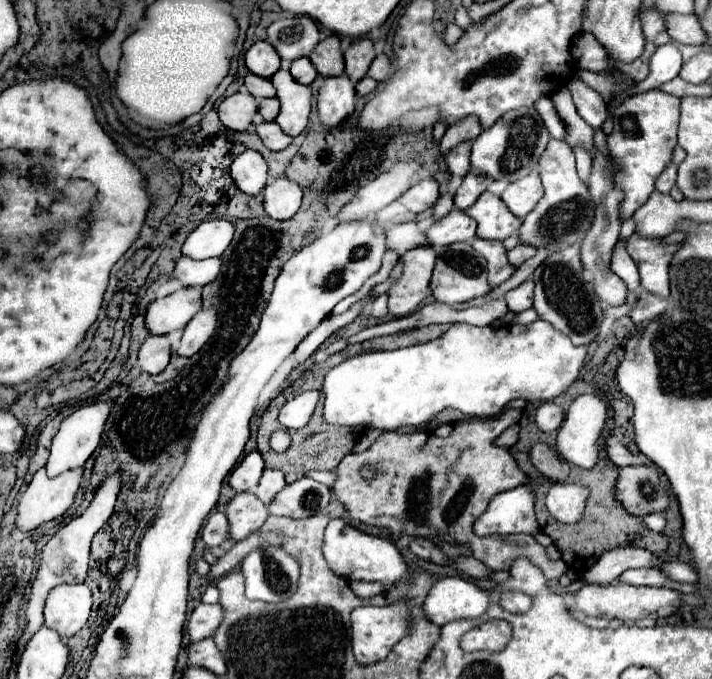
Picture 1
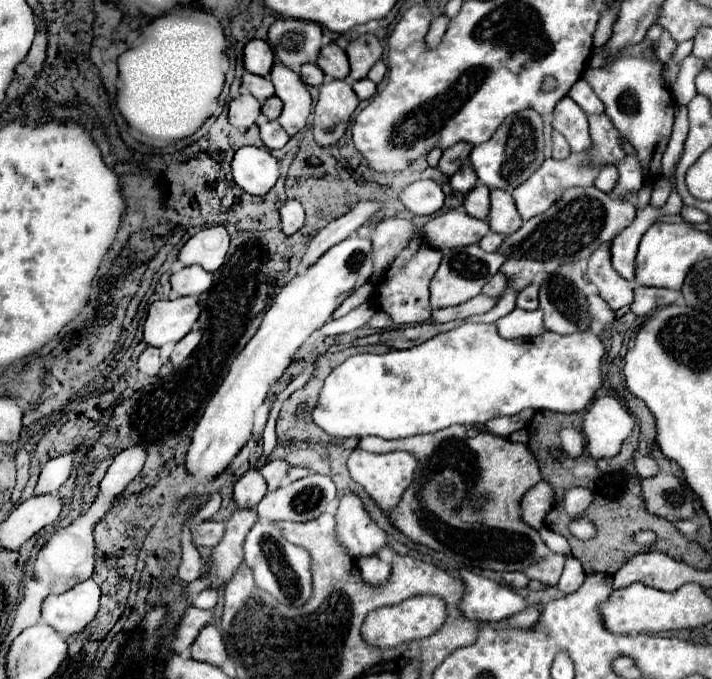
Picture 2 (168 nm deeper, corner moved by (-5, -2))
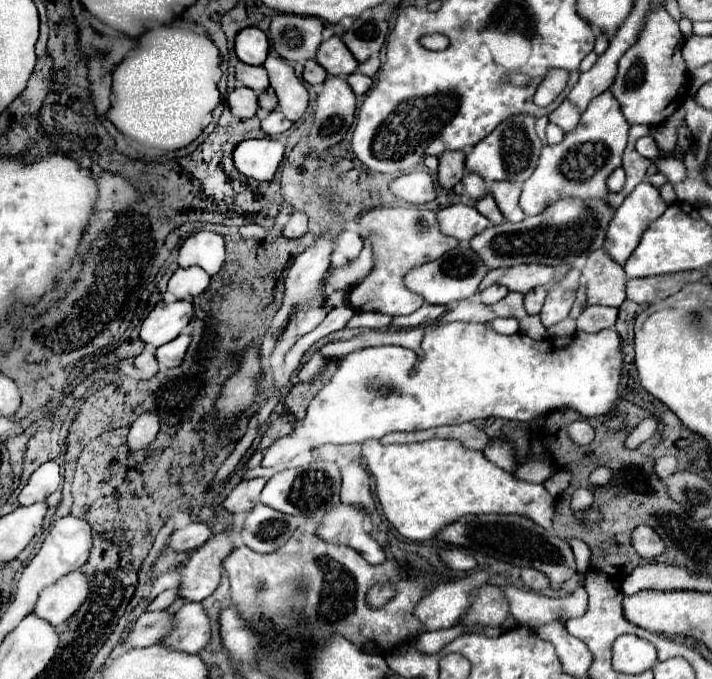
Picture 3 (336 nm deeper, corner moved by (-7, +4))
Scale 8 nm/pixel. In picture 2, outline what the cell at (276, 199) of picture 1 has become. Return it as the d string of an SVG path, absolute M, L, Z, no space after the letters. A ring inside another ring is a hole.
M289 198L281 208L279 208L279 214L281 214L281 228L285 234L295 234L303 224L305 224L305 212L303 212L303 206L299 200L295 198Z

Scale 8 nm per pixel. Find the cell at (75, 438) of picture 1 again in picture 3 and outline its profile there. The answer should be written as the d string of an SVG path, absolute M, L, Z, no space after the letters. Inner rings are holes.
M45 462L41 464L27 480L27 484L23 486L23 490L19 492L17 496L17 502L19 506L29 506L29 504L35 504L35 502L41 502L45 500L51 492L57 490L59 486L59 478L61 478L61 472L59 472L59 464L57 462Z

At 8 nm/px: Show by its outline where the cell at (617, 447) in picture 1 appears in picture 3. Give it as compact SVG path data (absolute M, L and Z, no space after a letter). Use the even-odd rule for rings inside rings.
M661 456L657 458L657 464L655 464L655 470L661 478L667 478L671 474L677 472L677 458L675 456Z

